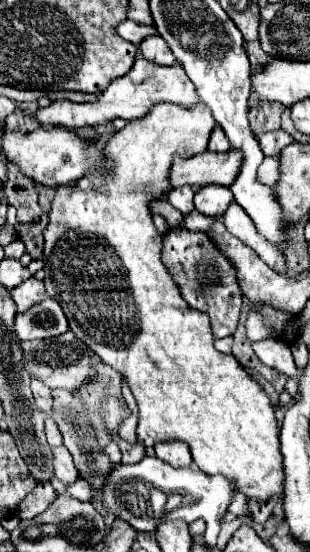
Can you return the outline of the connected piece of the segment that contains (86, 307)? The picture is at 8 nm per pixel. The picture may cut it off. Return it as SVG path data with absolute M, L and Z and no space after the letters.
M155 103L151 107L151 111L147 115L143 115L141 119L133 119L127 123L125 129L117 131L109 143L106 143L103 150L107 157L111 157L114 164L109 171L91 171L89 177L83 177L81 181L77 181L77 185L61 185L55 191L55 199L51 205L51 213L49 213L49 225L45 229L45 253L43 253L43 271L45 271L45 287L51 299L55 299L61 307L63 313L67 315L69 321L69 329L107 365L115 367L121 375L125 375L138 406L138 425L137 425L137 441L145 447L153 447L159 441L183 441L189 445L191 449L191 457L195 461L195 465L205 473L205 475L225 475L227 479L231 479L237 487L237 491L241 491L247 499L257 499L259 503L269 501L271 497L283 497L283 483L285 483L285 473L283 473L283 457L281 457L281 449L279 449L279 425L277 425L277 417L275 417L275 407L271 403L271 399L267 397L267 393L257 385L255 379L251 379L251 375L239 365L239 361L233 355L225 355L219 353L215 349L215 339L211 333L211 323L207 319L205 313L199 313L195 309L191 309L179 295L177 285L173 283L169 271L165 269L163 261L161 261L161 235L153 225L151 219L151 211L147 209L147 203L153 199L163 197L163 191L167 191L167 171L171 165L171 157L173 155L181 155L181 157L191 157L195 153L203 153L207 149L211 131L215 127L215 119L211 115L211 109L205 103L197 103L195 107L179 107L175 103Z

